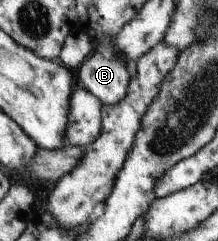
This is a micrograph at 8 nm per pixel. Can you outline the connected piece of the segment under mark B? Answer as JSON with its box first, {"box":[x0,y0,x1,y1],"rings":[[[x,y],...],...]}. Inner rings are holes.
{"box":[78,39,131,107],"rings":[[[98,39],[94,52],[80,66],[78,78],[103,106],[114,107],[124,101],[131,80],[126,61],[120,59],[113,50],[113,39]]]}

